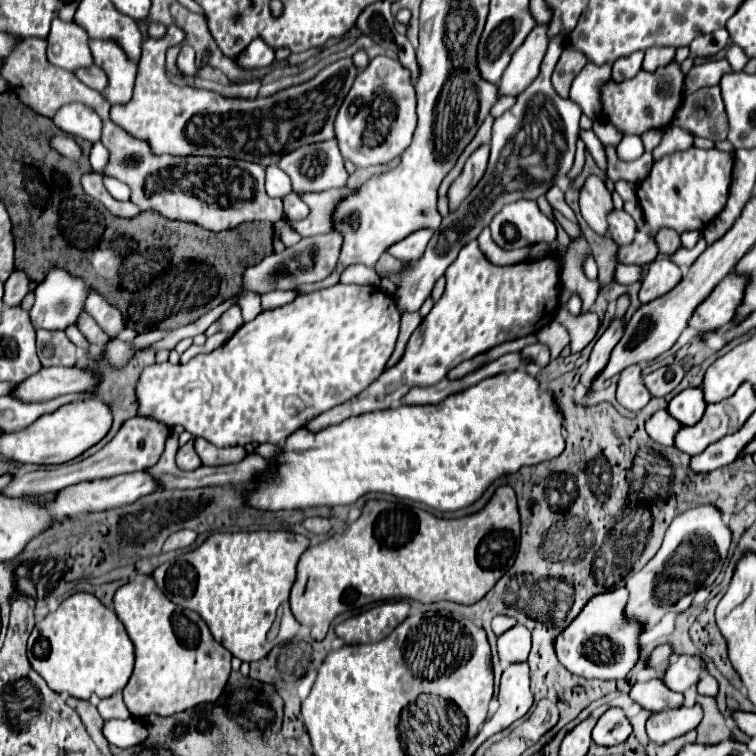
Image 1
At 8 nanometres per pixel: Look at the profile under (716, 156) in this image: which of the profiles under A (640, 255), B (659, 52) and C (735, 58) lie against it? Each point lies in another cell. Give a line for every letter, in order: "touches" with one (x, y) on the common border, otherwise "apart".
A: touches (649, 233)
B: apart
C: apart

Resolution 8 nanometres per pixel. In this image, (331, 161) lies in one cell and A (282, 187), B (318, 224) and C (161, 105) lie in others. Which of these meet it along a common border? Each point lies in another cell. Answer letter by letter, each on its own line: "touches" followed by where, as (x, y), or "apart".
A: touches (288, 177)
B: touches (324, 190)
C: touches (302, 146)

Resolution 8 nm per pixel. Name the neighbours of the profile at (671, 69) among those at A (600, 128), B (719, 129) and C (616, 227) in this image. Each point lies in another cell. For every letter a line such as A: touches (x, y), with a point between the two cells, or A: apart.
A: touches (611, 125)
B: touches (677, 109)
C: apart

